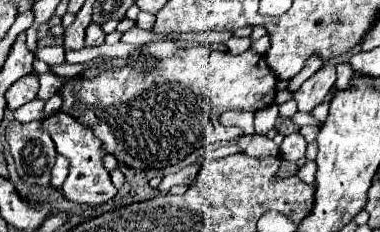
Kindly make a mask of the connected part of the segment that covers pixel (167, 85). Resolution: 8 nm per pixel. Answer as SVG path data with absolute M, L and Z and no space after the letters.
M181 47L173 57L157 61L153 71L139 71L129 65L109 67L99 71L97 77L85 79L81 75L69 77L67 83L57 91L63 105L61 111L73 115L79 123L89 125L93 133L101 139L107 153L131 169L163 169L183 161L191 151L211 145L229 143L244 133L239 127L223 127L219 123L219 113L225 109L261 111L273 105L277 77L269 69L263 55L245 51L241 55L231 55L227 51L215 51L209 47Z

